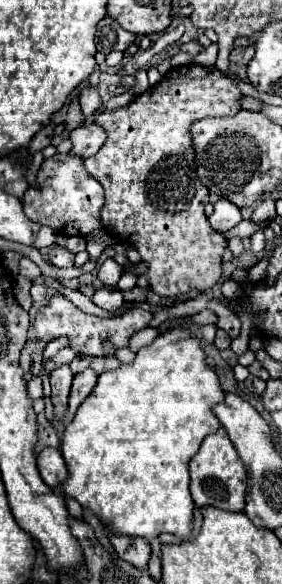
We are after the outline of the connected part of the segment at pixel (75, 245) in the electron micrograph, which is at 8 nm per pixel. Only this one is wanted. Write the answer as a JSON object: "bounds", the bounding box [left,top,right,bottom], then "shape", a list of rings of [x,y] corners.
{"bounds":[56,234,87,252],"shape":[[[57,234],[56,243],[64,246],[72,252],[80,252],[86,250],[87,242],[82,236],[66,236],[65,234]]]}

